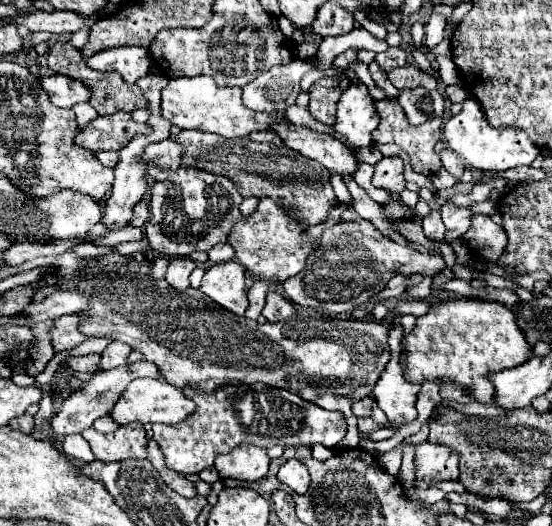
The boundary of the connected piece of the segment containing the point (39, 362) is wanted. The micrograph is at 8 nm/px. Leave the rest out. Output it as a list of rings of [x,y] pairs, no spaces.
[[[40,321],[38,325],[32,327],[34,333],[34,347],[30,349],[30,363],[26,367],[30,377],[36,377],[38,373],[42,373],[48,365],[48,361],[54,357],[54,347],[50,345],[50,329],[54,327],[54,321]]]

